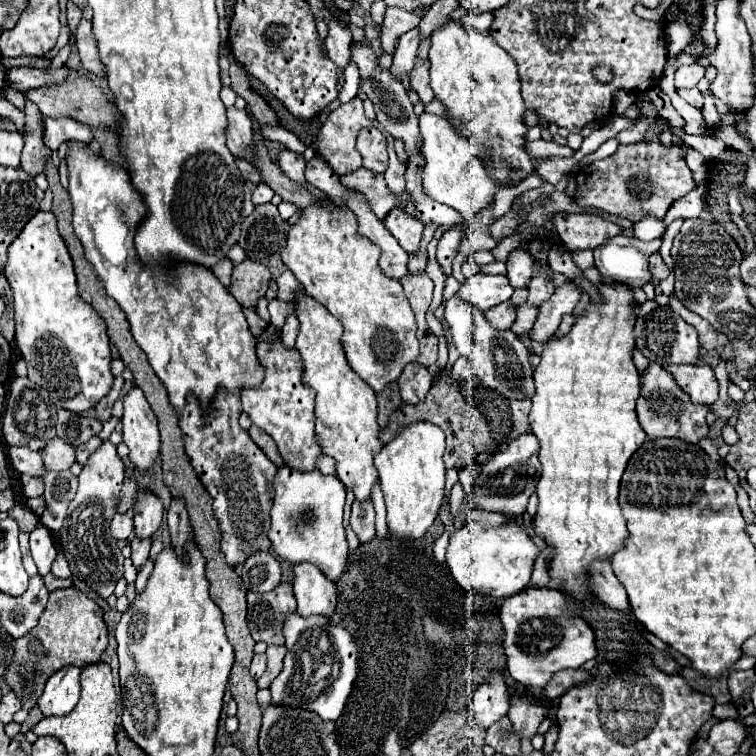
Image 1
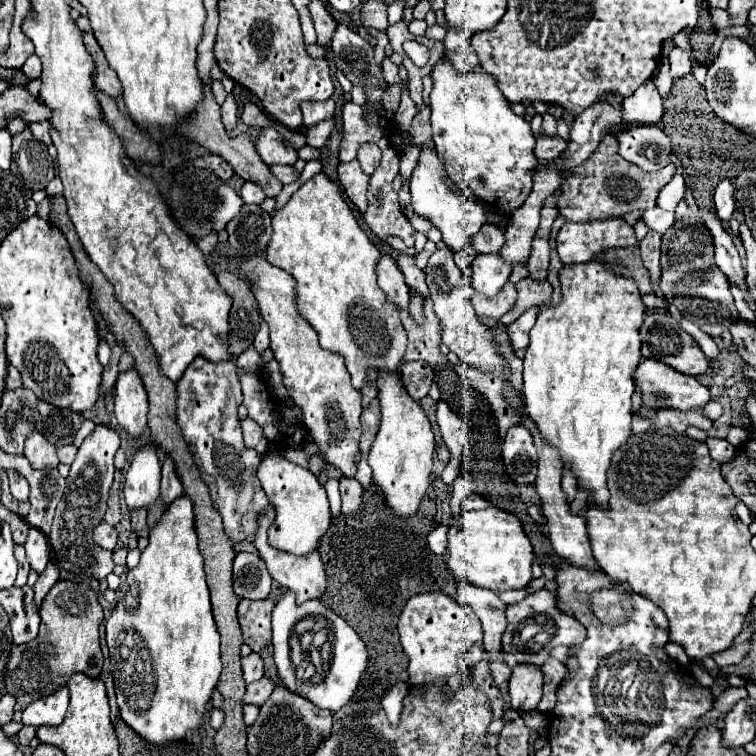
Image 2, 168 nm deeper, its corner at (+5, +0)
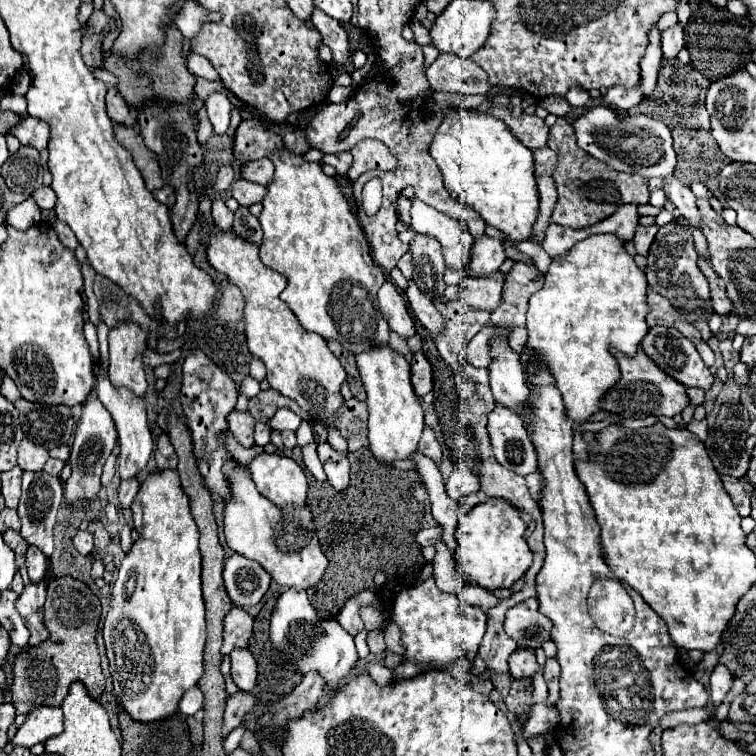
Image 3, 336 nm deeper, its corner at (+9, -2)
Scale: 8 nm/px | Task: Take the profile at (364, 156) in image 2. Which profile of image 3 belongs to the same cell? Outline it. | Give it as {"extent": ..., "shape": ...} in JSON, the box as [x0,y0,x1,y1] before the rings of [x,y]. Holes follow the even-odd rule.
{"extent":[348,140,396,180],"shape":[[[362,140],[352,148],[352,156],[354,156],[354,164],[348,172],[350,180],[356,180],[360,174],[368,172],[368,170],[390,170],[394,168],[396,160],[390,154],[390,150],[380,142],[380,140]]]}

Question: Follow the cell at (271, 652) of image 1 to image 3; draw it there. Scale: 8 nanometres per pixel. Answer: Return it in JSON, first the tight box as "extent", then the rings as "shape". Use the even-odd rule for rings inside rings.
{"extent":[222,690,258,736],"shape":[[[238,690],[236,694],[232,694],[228,698],[228,706],[224,712],[224,726],[222,726],[224,736],[228,736],[228,732],[236,728],[244,720],[244,716],[256,708],[256,704],[258,704],[258,698],[252,692],[248,694],[248,692]]]}

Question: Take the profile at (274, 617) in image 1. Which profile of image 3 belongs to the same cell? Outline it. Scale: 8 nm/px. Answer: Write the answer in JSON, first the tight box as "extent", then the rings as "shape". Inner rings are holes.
{"extent":[222,606,254,654],"shape":[[[232,606],[232,610],[224,618],[224,646],[222,652],[230,654],[234,648],[246,648],[248,640],[252,638],[254,616],[246,610]]]}

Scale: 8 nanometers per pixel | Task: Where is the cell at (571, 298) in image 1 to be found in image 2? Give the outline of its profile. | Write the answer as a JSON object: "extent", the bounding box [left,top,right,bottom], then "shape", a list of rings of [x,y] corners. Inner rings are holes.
{"extent":[506,308,538,350],"shape":[[[530,308],[530,310],[526,310],[516,322],[508,324],[506,332],[508,332],[508,338],[510,338],[512,350],[522,350],[522,348],[526,348],[526,344],[528,344],[528,332],[530,332],[530,328],[534,326],[536,314],[538,314],[538,308]]]}

